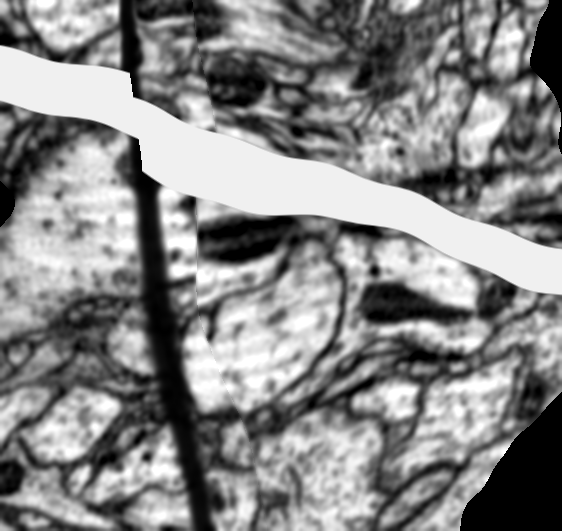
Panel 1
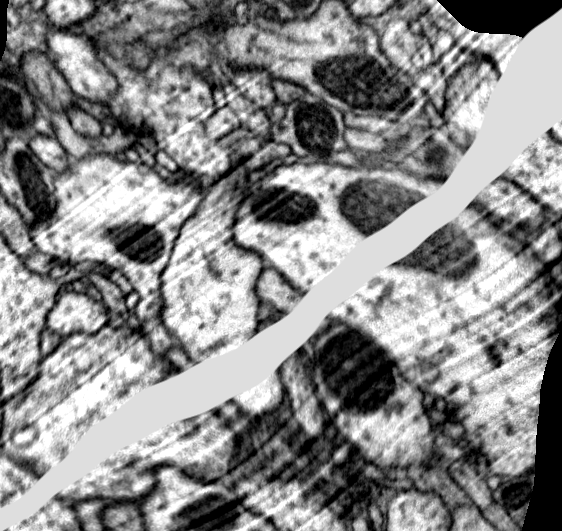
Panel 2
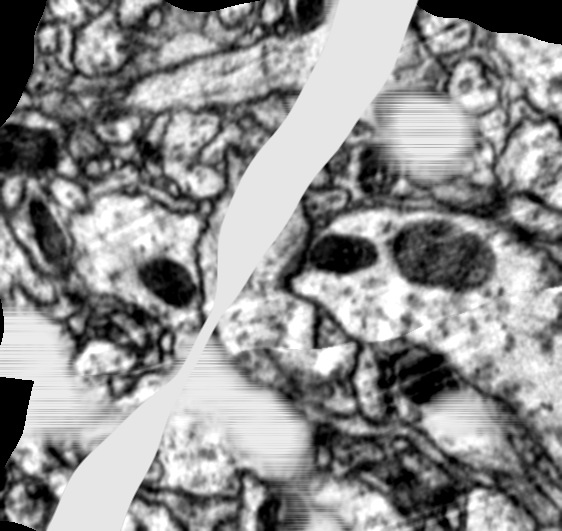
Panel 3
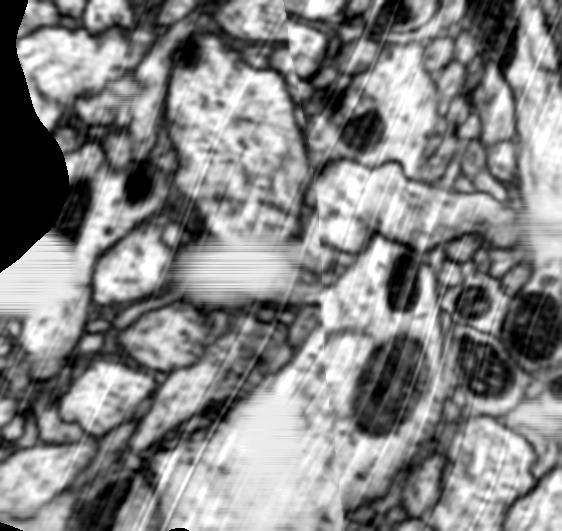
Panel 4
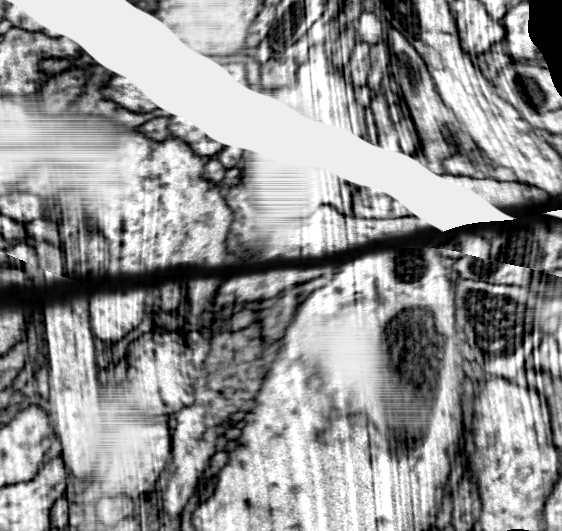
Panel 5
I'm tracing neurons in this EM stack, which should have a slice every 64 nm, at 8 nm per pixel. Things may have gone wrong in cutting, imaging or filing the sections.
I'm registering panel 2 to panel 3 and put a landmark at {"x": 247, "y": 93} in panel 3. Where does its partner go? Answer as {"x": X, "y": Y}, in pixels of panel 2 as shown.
{"x": 235, "y": 68}

